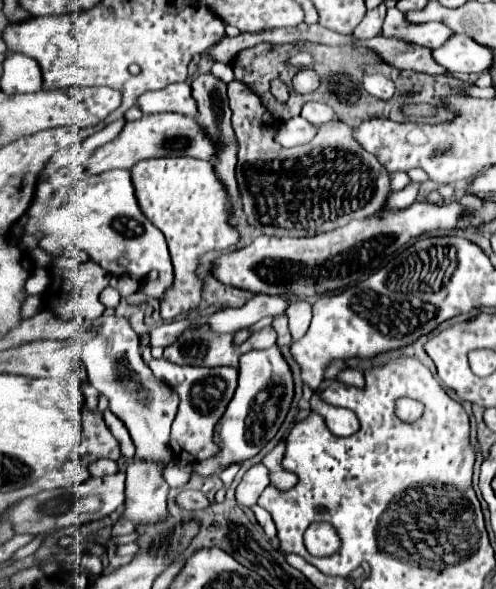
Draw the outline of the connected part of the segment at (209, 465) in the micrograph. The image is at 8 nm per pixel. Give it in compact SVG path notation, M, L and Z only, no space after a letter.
M279 345L269 349L251 349L239 357L239 385L237 391L215 427L215 443L219 443L221 451L215 459L207 459L203 463L195 463L193 471L207 477L221 473L231 463L241 463L245 459L255 457L279 431L285 421L291 401L295 395L295 381L291 369L279 351Z

